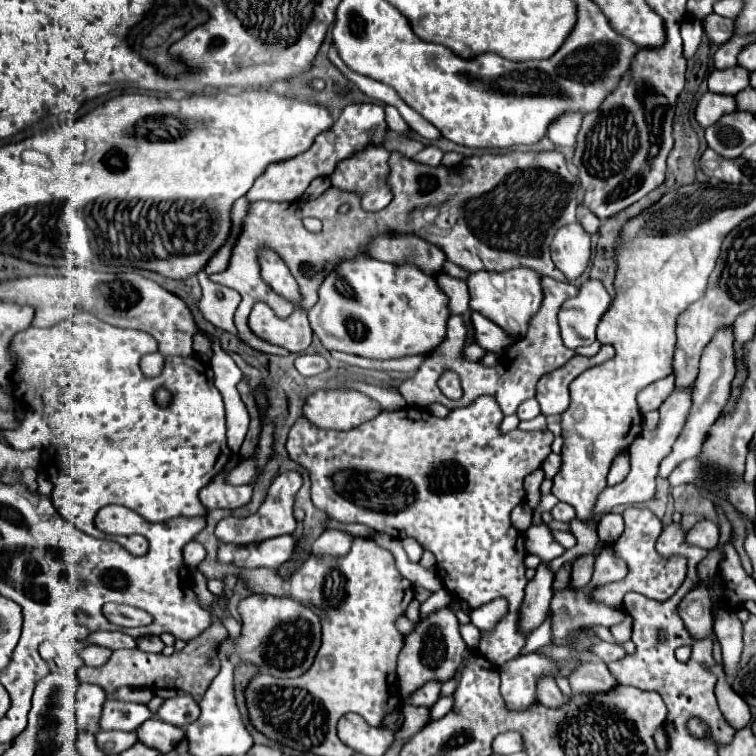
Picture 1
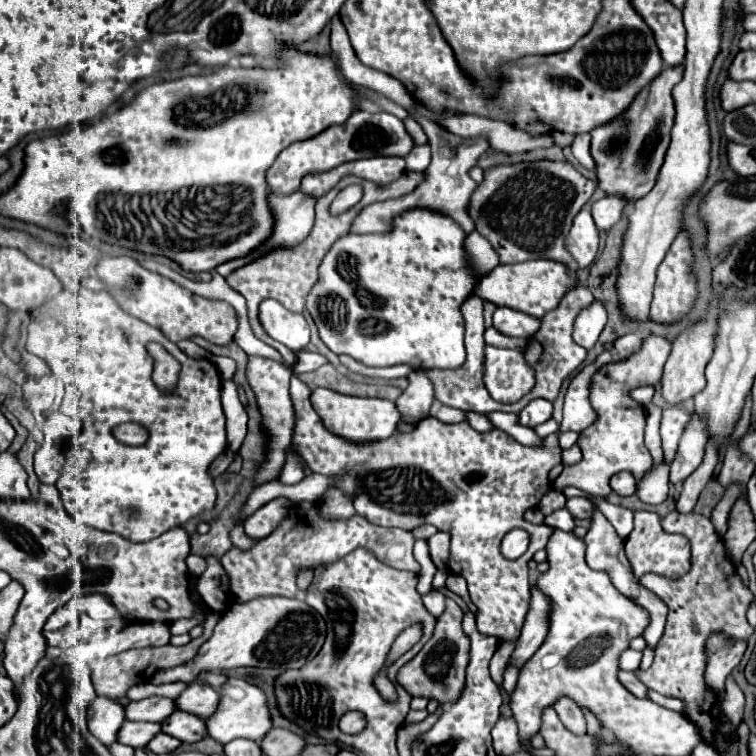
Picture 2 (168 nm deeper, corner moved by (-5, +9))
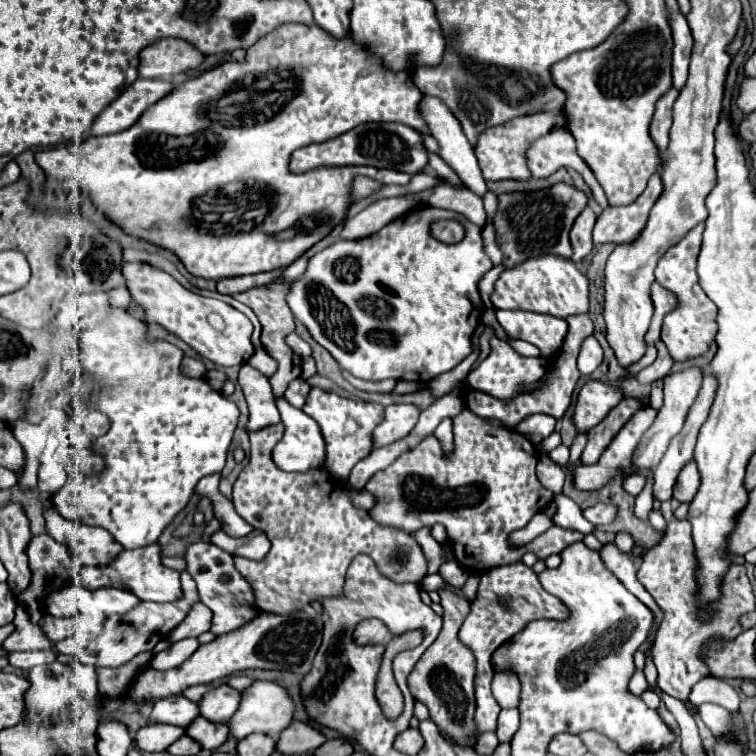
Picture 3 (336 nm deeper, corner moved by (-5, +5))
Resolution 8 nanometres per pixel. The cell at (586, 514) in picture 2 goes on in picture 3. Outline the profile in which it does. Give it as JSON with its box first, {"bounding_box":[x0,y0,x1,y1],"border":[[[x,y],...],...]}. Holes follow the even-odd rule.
{"bounding_box":[583,503,615,525],"border":[[[597,503],[593,507],[587,507],[583,511],[583,517],[587,521],[591,521],[593,525],[607,525],[613,517],[615,517],[615,507],[613,505],[603,505],[603,503]]]}

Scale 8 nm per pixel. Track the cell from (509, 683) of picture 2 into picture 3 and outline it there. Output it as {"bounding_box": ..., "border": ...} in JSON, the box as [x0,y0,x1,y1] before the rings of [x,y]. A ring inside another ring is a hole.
{"bounding_box":[497,709,519,743],"border":[[[503,709],[499,713],[499,721],[497,721],[499,743],[511,741],[511,737],[515,735],[517,729],[519,729],[519,711],[517,709]]]}

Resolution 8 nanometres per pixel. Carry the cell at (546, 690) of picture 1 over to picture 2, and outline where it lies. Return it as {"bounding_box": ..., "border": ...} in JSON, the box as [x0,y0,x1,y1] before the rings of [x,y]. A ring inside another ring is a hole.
{"bounding_box":[553,697,587,735],"border":[[[563,697],[561,701],[557,701],[553,705],[553,709],[557,711],[561,723],[575,735],[585,735],[587,733],[587,723],[585,723],[585,715],[583,711],[567,697]]]}

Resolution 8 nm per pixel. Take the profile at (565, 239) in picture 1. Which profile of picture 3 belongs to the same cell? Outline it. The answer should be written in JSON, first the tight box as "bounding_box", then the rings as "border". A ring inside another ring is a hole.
{"bounding_box":[571,207,595,263],"border":[[[585,207],[583,213],[575,219],[575,225],[571,229],[571,247],[575,263],[581,263],[593,251],[593,239],[591,239],[593,225],[595,225],[595,213],[591,211],[591,207]]]}

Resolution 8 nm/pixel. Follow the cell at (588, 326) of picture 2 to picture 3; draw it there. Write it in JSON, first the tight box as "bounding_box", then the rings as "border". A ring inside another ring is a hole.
{"bounding_box":[577,335,603,375],"border":[[[589,335],[583,345],[581,345],[581,351],[579,351],[579,357],[577,357],[577,365],[579,365],[579,371],[583,375],[591,375],[597,365],[601,363],[603,359],[603,349],[599,345],[599,341],[595,339],[595,335]]]}

